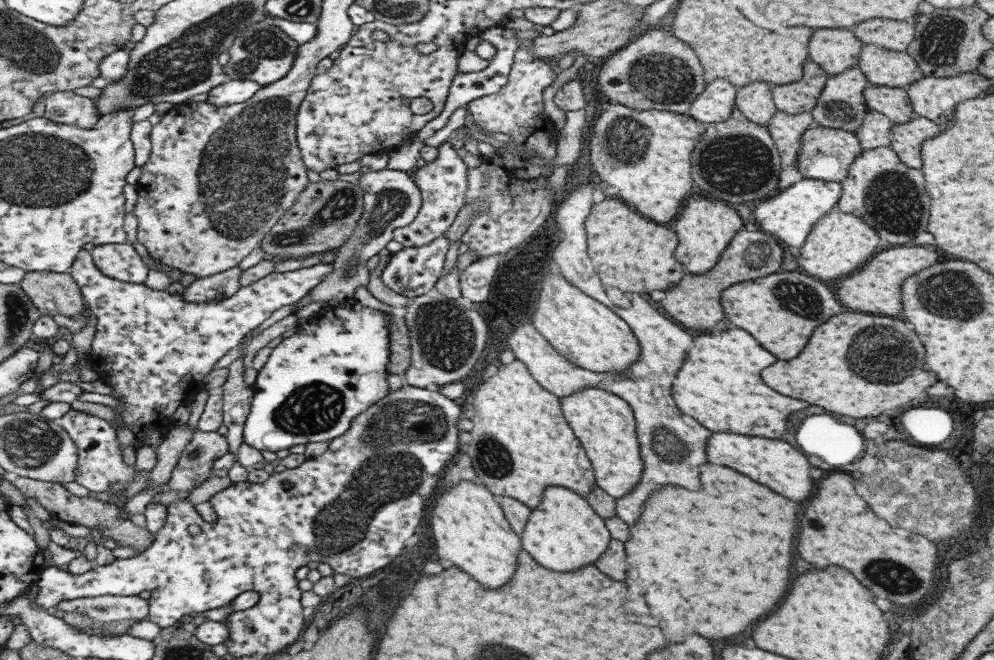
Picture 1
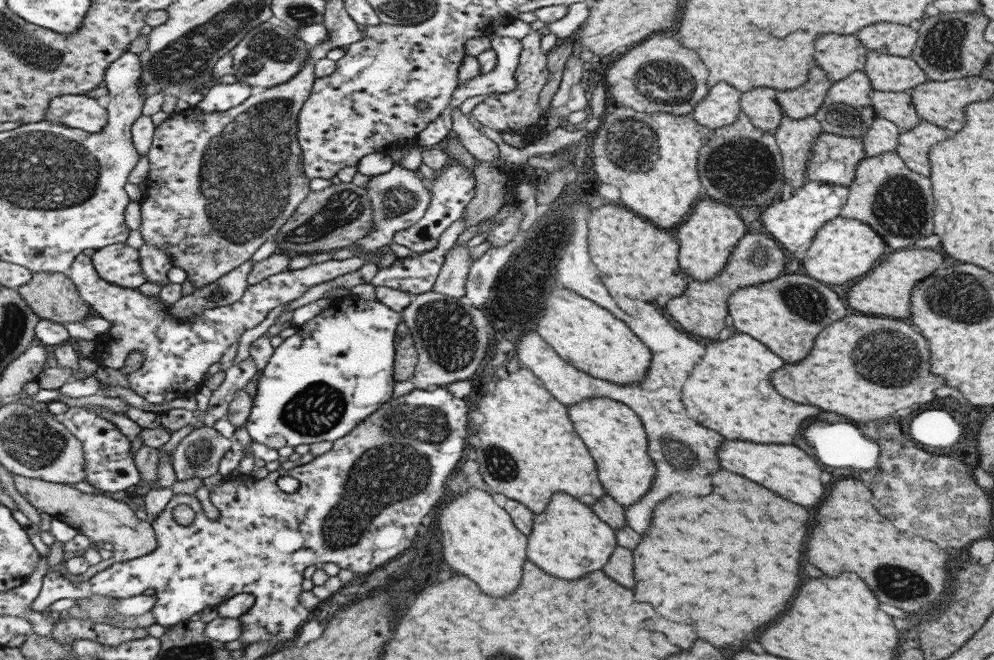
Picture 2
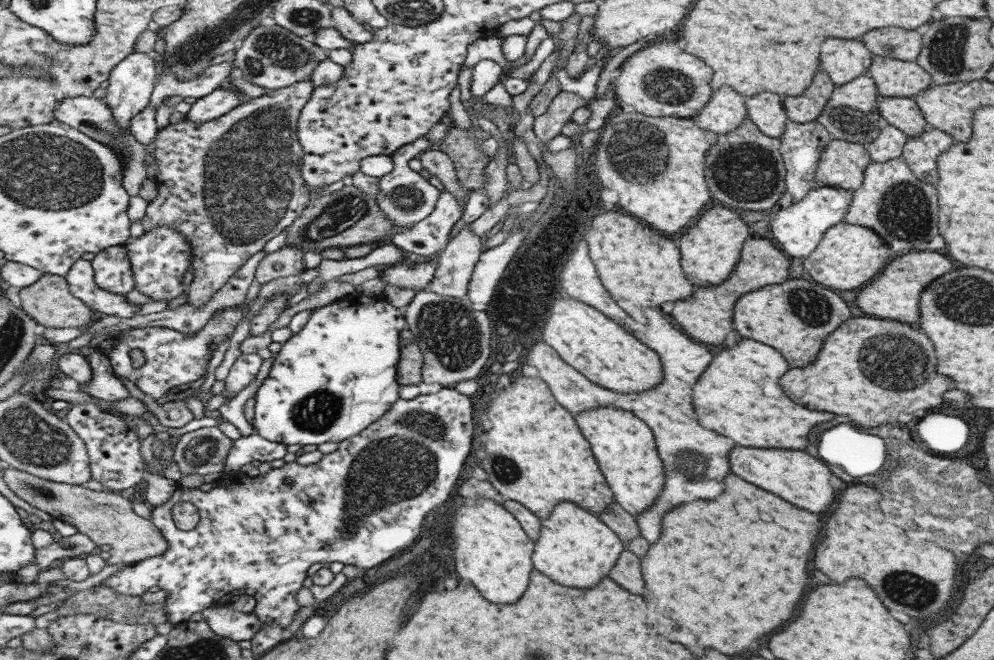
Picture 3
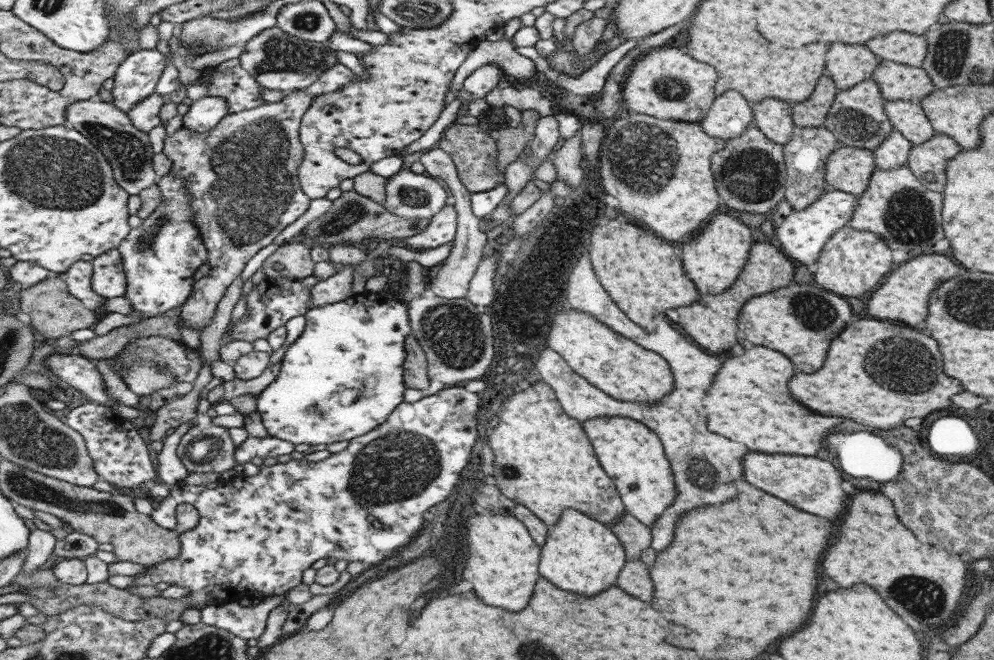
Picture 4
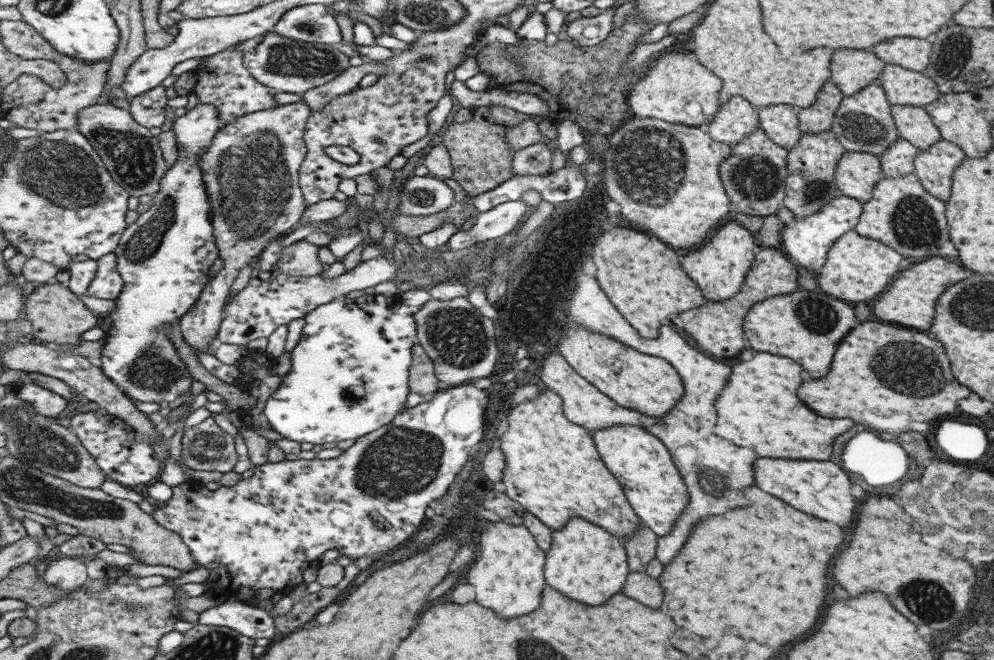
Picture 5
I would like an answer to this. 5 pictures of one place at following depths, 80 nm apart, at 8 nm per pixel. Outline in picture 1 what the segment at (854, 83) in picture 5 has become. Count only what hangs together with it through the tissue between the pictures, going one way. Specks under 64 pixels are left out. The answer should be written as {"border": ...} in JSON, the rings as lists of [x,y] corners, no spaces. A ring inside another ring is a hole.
{"border":[[[819,28],[808,42],[808,58],[833,76],[845,69],[857,67],[862,42],[851,30]]]}

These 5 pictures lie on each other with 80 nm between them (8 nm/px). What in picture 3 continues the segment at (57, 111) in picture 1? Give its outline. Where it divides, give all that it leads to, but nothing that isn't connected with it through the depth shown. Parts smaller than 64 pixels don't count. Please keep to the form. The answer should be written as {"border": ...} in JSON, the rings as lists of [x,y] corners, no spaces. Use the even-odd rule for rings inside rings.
{"border":[[[94,97],[66,98],[56,106],[56,120],[65,122],[69,126],[79,129],[82,133],[88,134],[91,138],[113,147],[118,155],[125,160],[124,187],[130,195],[139,196],[141,184],[147,180],[145,156],[149,158],[147,156],[149,152],[147,152],[147,147],[135,138],[130,128],[122,128],[118,124],[106,99]]]}

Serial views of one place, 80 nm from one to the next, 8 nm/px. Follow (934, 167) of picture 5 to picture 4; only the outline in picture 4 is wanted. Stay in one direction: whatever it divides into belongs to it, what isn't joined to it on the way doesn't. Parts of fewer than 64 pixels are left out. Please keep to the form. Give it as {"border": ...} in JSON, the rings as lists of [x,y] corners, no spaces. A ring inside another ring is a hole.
{"border":[[[933,133],[921,144],[911,145],[905,164],[925,188],[941,193],[946,183],[946,160],[957,154],[960,149],[961,147],[947,135]]]}

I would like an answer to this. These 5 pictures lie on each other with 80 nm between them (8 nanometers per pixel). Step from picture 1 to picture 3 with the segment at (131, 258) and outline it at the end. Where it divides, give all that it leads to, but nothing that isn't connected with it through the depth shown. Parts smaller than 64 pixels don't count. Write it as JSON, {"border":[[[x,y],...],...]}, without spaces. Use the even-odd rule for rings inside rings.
{"border":[[[125,245],[102,250],[91,261],[96,274],[97,286],[111,294],[132,293],[136,286],[133,278],[132,259]]]}

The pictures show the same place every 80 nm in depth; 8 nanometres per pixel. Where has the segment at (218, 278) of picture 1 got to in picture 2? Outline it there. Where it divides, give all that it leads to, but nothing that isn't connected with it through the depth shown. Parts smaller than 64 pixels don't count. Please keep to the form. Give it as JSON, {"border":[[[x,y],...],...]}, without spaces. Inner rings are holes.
{"border":[[[249,260],[239,268],[231,270],[229,274],[219,278],[215,284],[195,289],[192,294],[181,297],[170,306],[169,316],[173,320],[193,320],[204,310],[237,302],[247,294],[247,288],[251,286],[248,280],[251,272],[253,272],[253,262]]]}

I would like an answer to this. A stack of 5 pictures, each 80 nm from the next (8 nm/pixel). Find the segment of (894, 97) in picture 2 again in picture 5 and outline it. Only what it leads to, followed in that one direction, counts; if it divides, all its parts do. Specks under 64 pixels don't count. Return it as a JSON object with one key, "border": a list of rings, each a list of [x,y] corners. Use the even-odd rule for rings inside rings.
{"border":[[[890,105],[898,136],[924,151],[940,139],[937,127],[922,107]]]}

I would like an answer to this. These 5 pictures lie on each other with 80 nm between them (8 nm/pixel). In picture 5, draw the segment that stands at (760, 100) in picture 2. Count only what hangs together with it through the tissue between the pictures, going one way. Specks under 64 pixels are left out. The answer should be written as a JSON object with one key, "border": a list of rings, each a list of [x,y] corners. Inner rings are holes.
{"border":[[[774,104],[756,109],[759,127],[767,138],[785,150],[789,150],[801,134],[797,128],[797,108],[786,104]]]}

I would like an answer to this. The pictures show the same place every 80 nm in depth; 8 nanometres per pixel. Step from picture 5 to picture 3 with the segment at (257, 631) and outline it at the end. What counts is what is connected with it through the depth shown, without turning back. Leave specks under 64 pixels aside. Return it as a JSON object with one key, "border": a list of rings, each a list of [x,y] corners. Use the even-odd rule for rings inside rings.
{"border":[[[227,604],[216,605],[205,609],[203,612],[205,621],[221,636],[233,640],[249,640],[261,628],[258,618],[252,613],[238,612],[227,607]]]}

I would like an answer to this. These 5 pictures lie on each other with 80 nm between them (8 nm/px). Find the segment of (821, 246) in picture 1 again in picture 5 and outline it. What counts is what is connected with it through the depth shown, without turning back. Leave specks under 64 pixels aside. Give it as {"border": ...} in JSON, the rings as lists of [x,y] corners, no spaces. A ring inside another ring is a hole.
{"border":[[[853,229],[835,239],[828,250],[827,260],[816,273],[820,292],[852,306],[859,302],[870,304],[881,294],[899,274],[901,256],[890,246],[879,241],[861,236]]]}

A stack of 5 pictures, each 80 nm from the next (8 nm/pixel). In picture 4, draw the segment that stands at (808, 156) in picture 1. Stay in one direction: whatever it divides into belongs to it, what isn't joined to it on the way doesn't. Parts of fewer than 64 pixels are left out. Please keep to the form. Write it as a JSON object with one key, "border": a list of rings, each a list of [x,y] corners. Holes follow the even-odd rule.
{"border":[[[839,145],[825,159],[824,182],[831,189],[858,197],[875,169],[871,150]]]}

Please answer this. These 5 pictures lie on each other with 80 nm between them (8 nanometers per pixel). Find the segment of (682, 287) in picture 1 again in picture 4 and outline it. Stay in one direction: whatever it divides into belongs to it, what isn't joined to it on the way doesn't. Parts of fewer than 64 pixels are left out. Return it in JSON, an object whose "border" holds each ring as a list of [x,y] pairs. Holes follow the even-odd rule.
{"border":[[[753,242],[747,251],[745,266],[739,272],[737,280],[721,294],[700,295],[697,302],[692,302],[687,306],[678,306],[675,309],[679,319],[678,325],[703,349],[717,354],[726,352],[733,344],[741,341],[737,329],[737,316],[739,316],[740,308],[753,296],[761,296],[765,292],[773,292],[777,288],[789,286],[792,283],[793,270],[795,268],[791,260],[781,250],[769,243]]]}

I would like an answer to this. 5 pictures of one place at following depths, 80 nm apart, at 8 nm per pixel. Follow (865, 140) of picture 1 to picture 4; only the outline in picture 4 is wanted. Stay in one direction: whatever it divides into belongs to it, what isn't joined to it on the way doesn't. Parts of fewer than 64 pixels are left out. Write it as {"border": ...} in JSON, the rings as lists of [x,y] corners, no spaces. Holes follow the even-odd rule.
{"border":[[[895,129],[889,131],[886,137],[871,150],[875,168],[889,170],[906,165],[907,153],[911,145],[912,142],[909,142],[900,132]]]}

